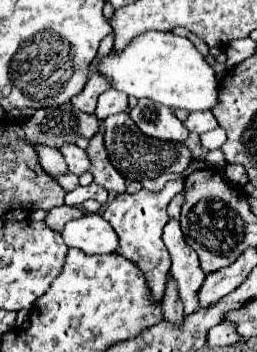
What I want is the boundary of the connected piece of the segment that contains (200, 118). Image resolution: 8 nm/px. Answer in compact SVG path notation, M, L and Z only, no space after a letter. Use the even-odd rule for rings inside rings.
M202 110L202 112L190 112L188 118L184 120L184 126L186 126L190 132L202 134L202 132L208 132L208 130L218 128L218 122L216 122L216 118L214 118L212 112Z

